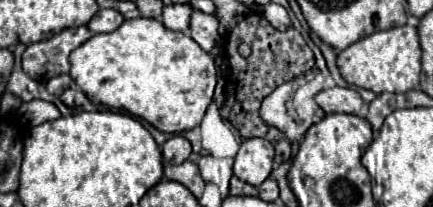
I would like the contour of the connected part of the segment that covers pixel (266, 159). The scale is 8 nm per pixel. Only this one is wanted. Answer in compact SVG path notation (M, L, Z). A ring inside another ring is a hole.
M250 138L244 140L236 160L234 160L234 174L252 186L260 186L272 172L272 158L274 146L264 138Z

